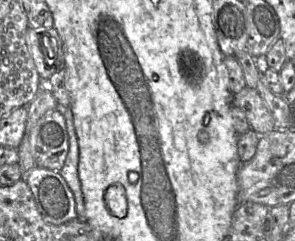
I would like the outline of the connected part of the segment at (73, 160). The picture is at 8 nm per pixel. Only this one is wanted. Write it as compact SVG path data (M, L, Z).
M71 104L67 108L58 107L58 110L61 111L65 117L66 128L69 136L68 156L64 166L59 172L67 182L74 195L78 219L86 220L85 201L79 178L80 146L74 126L74 118L71 110Z

